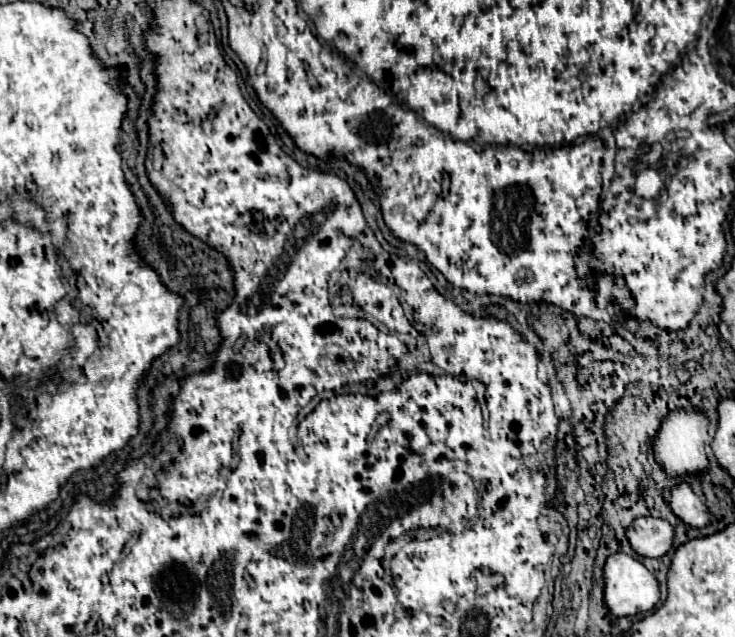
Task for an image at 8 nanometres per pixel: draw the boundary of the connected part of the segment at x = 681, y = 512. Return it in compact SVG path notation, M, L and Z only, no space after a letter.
M680 483L674 489L668 489L662 493L664 499L670 503L672 511L688 525L703 528L712 522L712 516L706 505L699 497L692 493L688 483Z

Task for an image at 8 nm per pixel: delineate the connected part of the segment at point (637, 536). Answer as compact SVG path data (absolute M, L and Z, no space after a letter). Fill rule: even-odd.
M640 517L626 529L626 535L638 555L662 557L672 549L674 527L664 519Z

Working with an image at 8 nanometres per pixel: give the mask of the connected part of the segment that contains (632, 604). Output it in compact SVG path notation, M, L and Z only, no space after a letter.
M614 553L606 559L604 579L606 579L604 603L618 617L622 617L622 615L632 617L632 615L638 615L638 613L652 611L654 605L660 599L660 585L656 581L656 577L638 559L630 557L626 553Z

